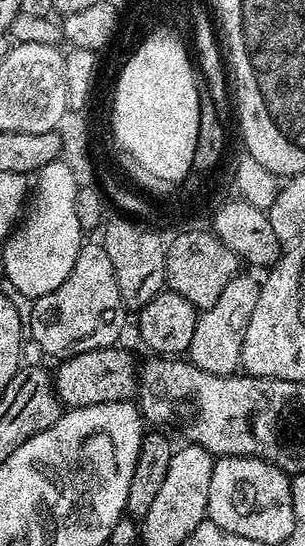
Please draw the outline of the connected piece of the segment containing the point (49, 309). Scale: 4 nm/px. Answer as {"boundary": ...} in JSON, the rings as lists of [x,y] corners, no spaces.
{"boundary":[[[84,243],[83,248],[77,254],[77,262],[73,262],[73,270],[69,270],[69,278],[44,296],[34,297],[31,310],[31,325],[29,336],[35,339],[35,344],[47,356],[59,356],[66,358],[92,352],[98,348],[109,348],[120,343],[119,335],[123,332],[123,315],[125,309],[121,302],[121,290],[117,290],[117,278],[115,277],[115,264],[105,254],[102,243]]]}

